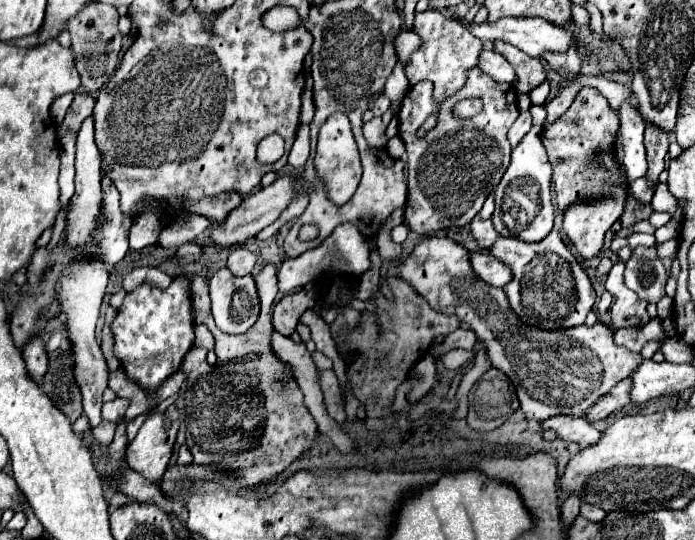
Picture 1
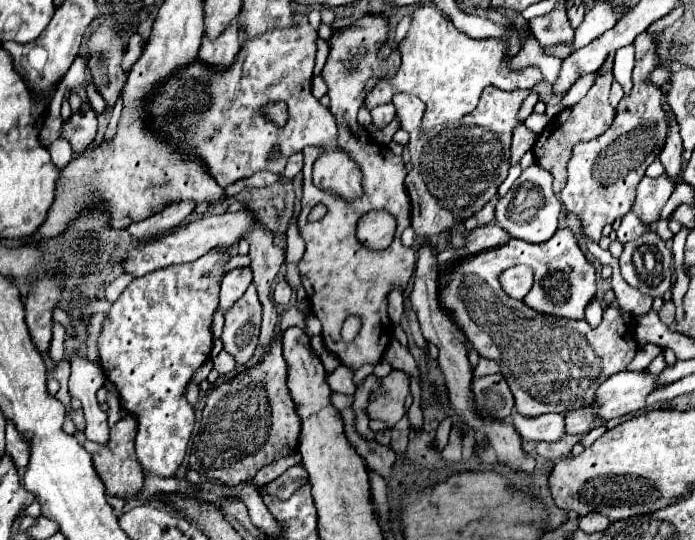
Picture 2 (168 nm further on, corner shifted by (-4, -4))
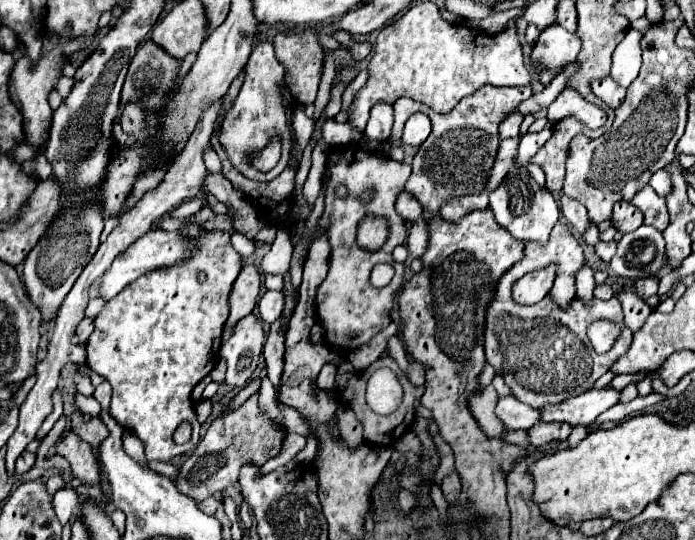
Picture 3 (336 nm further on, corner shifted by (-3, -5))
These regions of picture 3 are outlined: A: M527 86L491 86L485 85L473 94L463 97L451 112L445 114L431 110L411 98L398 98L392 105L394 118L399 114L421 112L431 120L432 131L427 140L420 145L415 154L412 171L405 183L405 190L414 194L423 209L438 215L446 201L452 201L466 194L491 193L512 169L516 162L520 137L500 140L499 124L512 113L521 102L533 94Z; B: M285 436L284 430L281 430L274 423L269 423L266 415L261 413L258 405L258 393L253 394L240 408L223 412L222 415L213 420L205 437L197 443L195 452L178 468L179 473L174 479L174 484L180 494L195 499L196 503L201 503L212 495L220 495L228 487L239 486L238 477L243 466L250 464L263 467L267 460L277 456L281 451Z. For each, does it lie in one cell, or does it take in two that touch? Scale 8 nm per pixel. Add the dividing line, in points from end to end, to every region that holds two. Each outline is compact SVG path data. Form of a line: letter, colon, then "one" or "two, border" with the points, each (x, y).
A: two, border (500, 140), (489, 175), (485, 180), (486, 190)
B: one

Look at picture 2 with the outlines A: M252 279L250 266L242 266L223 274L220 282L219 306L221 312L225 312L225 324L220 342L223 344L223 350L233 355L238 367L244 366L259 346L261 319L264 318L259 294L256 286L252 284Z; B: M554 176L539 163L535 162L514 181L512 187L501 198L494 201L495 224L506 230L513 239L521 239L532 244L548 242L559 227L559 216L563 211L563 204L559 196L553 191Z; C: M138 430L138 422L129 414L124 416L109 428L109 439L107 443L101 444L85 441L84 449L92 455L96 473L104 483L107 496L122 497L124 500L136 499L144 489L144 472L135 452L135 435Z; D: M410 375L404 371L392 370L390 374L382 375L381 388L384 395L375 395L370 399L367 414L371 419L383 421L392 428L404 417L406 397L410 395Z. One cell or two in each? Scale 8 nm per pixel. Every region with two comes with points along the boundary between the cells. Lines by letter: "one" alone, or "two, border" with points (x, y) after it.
A: two, border (251, 283), (235, 303), (224, 311)
B: one
C: one
D: one

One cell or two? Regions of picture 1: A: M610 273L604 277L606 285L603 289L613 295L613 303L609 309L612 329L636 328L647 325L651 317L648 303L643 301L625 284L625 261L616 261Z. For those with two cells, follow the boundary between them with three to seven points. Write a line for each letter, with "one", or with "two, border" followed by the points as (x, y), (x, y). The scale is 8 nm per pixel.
A: one

